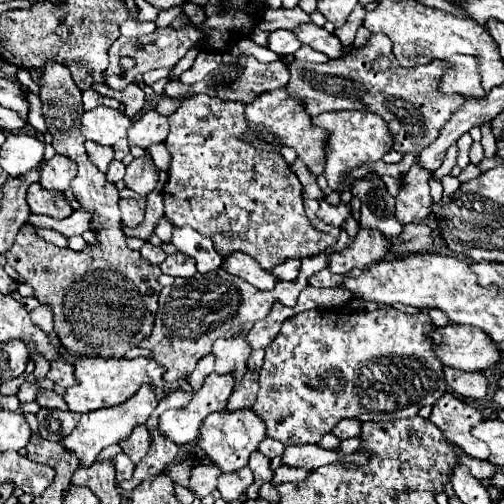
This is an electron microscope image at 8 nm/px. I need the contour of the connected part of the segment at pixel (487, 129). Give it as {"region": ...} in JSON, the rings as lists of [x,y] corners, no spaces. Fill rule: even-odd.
{"region":[[[487,122],[485,126],[481,126],[481,134],[483,134],[481,144],[483,144],[483,148],[485,148],[485,156],[487,156],[487,158],[493,158],[495,152],[497,152],[497,138],[493,136],[489,122]]]}

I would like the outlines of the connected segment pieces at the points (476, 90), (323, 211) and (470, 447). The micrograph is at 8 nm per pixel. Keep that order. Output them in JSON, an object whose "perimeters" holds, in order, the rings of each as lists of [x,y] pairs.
{"perimeters":[[[[451,56],[445,58],[449,70],[441,76],[439,88],[445,94],[463,94],[463,96],[483,96],[481,76],[477,72],[477,58],[473,56]]],[[[325,200],[319,202],[319,212],[317,218],[323,220],[329,226],[341,226],[343,220],[351,214],[351,208],[347,204],[339,204],[339,206],[331,206]]],[[[443,394],[435,402],[429,420],[443,432],[447,440],[457,444],[471,458],[477,460],[489,458],[489,448],[471,434],[471,428],[483,422],[483,414],[477,408],[465,404],[453,394]]]]}

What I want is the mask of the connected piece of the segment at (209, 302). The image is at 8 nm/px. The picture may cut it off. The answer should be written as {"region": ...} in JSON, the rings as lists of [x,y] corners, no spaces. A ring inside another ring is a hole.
{"region":[[[321,254],[321,256],[309,256],[309,260],[301,260],[301,270],[299,270],[299,276],[291,282],[277,282],[273,290],[257,290],[255,286],[249,286],[245,280],[225,272],[225,270],[219,270],[219,272],[209,272],[209,274],[195,274],[191,278],[175,278],[173,286],[165,286],[161,290],[161,296],[159,296],[159,310],[157,310],[157,316],[155,316],[155,328],[151,332],[151,336],[141,342],[139,346],[149,350],[151,356],[155,358],[157,364],[161,364],[165,368],[165,374],[163,378],[171,384],[171,392],[177,390],[177,380],[179,378],[187,378],[187,374],[193,372],[197,360],[205,354],[211,354],[211,346],[217,338],[233,338],[233,336],[239,336],[239,334],[247,334],[251,328],[253,328],[253,322],[257,320],[263,320],[273,302],[283,302],[285,306],[295,306],[297,302],[297,296],[299,292],[309,286],[309,278],[313,274],[317,274],[319,270],[327,268],[327,254]]]}

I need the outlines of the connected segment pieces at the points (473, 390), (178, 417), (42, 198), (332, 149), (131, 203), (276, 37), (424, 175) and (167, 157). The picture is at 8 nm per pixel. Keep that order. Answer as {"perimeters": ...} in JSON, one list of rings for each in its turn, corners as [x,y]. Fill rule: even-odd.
{"perimeters":[[[[445,368],[445,380],[451,390],[461,398],[481,400],[487,394],[487,378],[481,372],[463,372]]],[[[213,372],[185,408],[167,410],[161,414],[159,432],[171,438],[175,444],[189,444],[197,440],[205,416],[227,406],[227,398],[233,392],[233,386],[233,376],[221,376]]],[[[39,182],[29,186],[27,202],[29,202],[29,208],[33,214],[45,214],[55,220],[63,220],[73,212],[73,208],[65,200],[63,192],[49,192],[49,190],[41,188]]],[[[341,110],[341,112],[325,112],[325,114],[311,116],[311,120],[313,120],[313,126],[319,126],[327,132],[323,176],[327,178],[327,184],[331,190],[339,192],[343,188],[345,172],[357,168],[359,164],[377,162],[393,148],[389,128],[377,114],[357,112],[357,110]]],[[[121,198],[121,210],[123,210],[123,224],[125,226],[137,226],[143,222],[145,216],[145,198]]],[[[277,30],[269,34],[269,50],[285,56],[285,54],[293,54],[299,48],[299,40],[295,38],[295,34],[291,30]]],[[[413,164],[409,174],[403,178],[403,188],[397,196],[397,220],[401,220],[403,226],[429,216],[433,204],[429,194],[429,178],[431,174],[419,168],[419,164]]],[[[153,144],[153,146],[149,146],[149,148],[147,148],[147,152],[151,154],[153,164],[155,164],[159,170],[167,172],[169,162],[171,162],[171,154],[169,154],[169,150],[167,150],[163,144]]]]}

